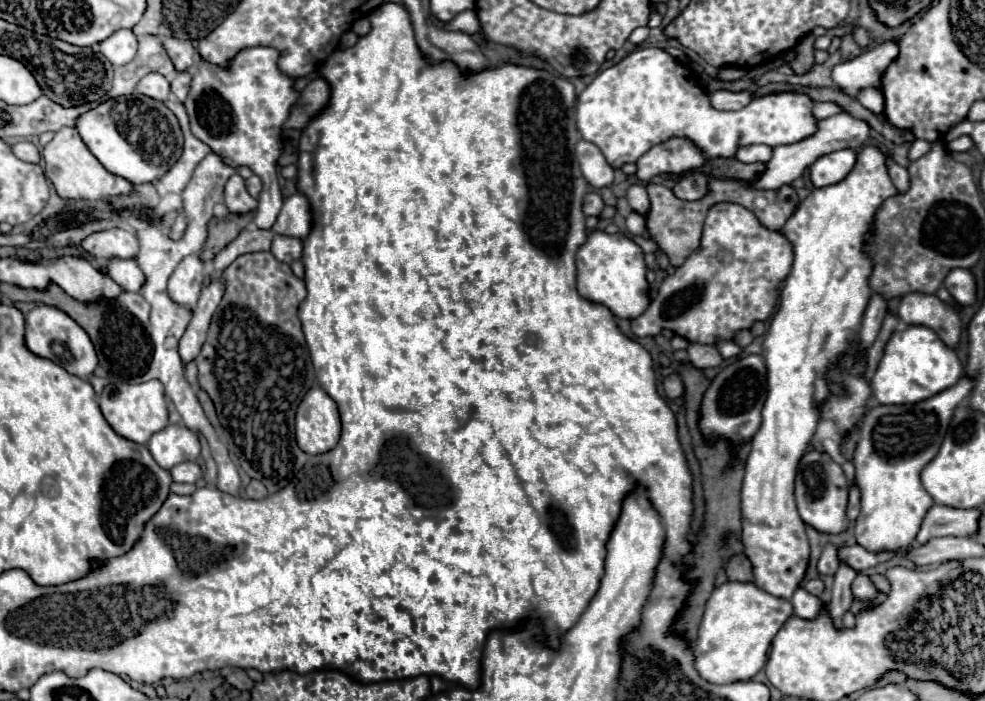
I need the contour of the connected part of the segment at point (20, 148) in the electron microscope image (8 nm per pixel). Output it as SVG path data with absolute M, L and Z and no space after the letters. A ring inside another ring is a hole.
M24 141L16 143L12 149L14 149L14 155L18 159L22 159L22 161L28 161L28 163L38 163L40 161L38 149L36 147L24 147Z

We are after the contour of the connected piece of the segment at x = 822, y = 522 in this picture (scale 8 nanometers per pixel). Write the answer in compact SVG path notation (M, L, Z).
M808 451L800 465L796 475L796 505L802 521L816 531L822 533L840 533L844 531L850 521L846 519L846 505L848 505L848 485L846 477L840 469L840 465L832 465L832 459L826 453Z

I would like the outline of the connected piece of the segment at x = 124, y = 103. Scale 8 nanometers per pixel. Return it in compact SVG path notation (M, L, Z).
M146 95L118 97L100 103L76 121L76 129L90 153L112 175L124 177L132 185L154 183L182 157L182 131L174 113L160 101Z

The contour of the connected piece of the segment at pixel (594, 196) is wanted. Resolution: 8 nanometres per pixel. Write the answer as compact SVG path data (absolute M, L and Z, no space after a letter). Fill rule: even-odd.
M590 191L586 197L584 197L584 215L600 215L600 211L604 209L604 201L602 201L602 197L598 195L598 193L594 193L594 191Z

